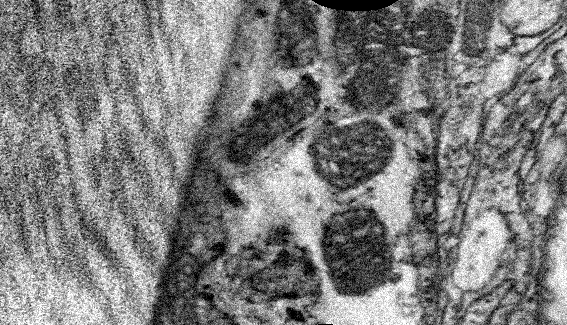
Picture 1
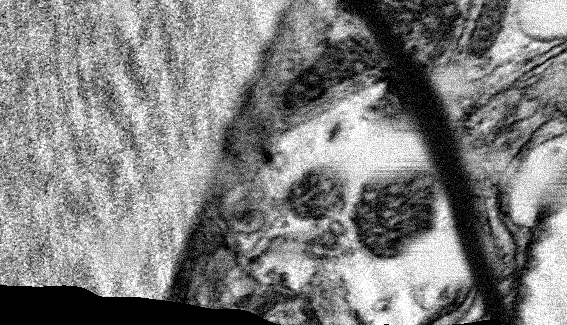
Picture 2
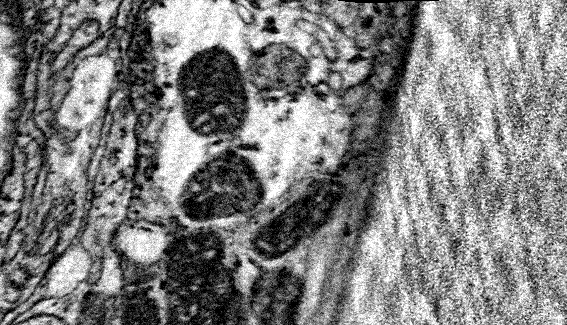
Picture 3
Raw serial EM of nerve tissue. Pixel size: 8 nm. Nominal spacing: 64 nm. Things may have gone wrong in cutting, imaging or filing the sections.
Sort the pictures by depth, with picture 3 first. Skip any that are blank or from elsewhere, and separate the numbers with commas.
3, 1, 2

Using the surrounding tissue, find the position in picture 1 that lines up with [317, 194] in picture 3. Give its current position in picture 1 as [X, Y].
[250, 152]

